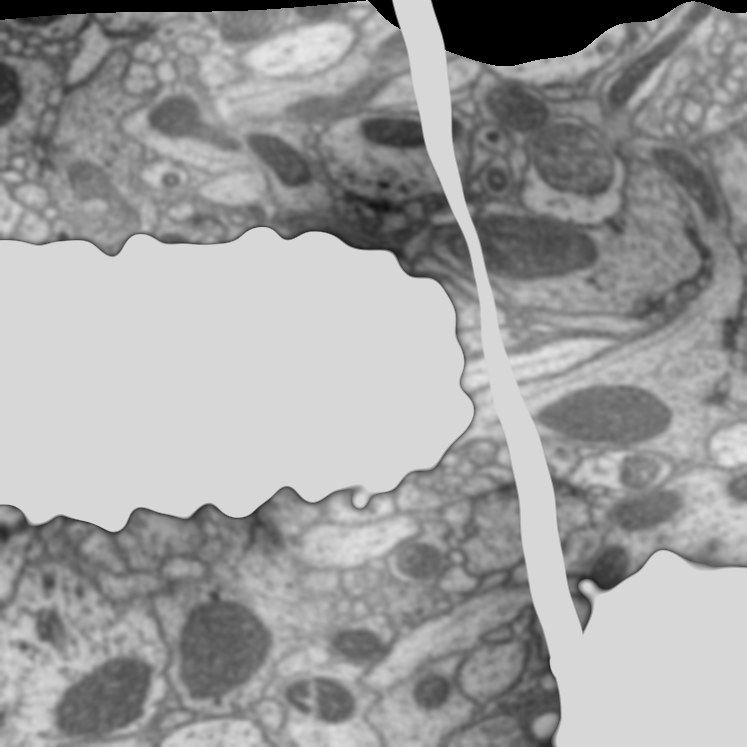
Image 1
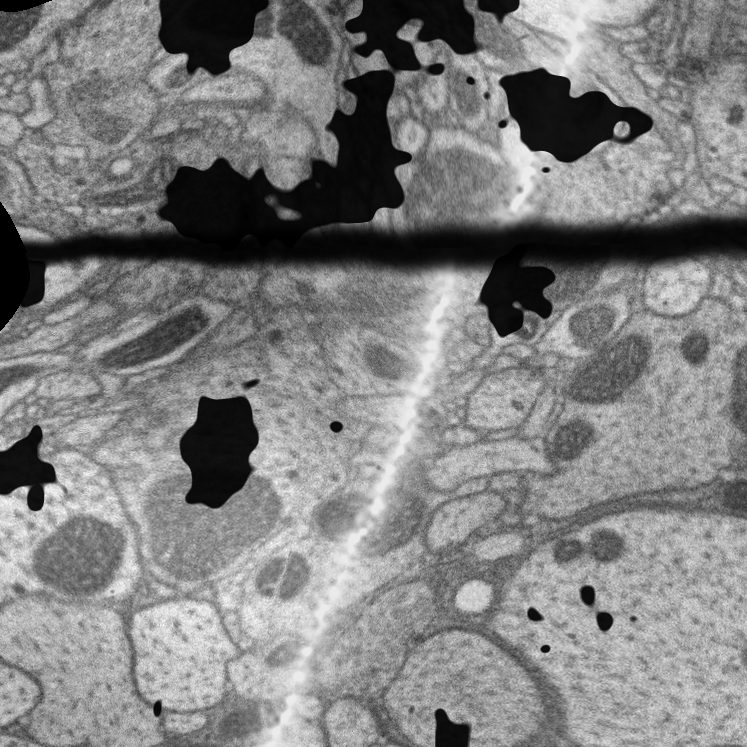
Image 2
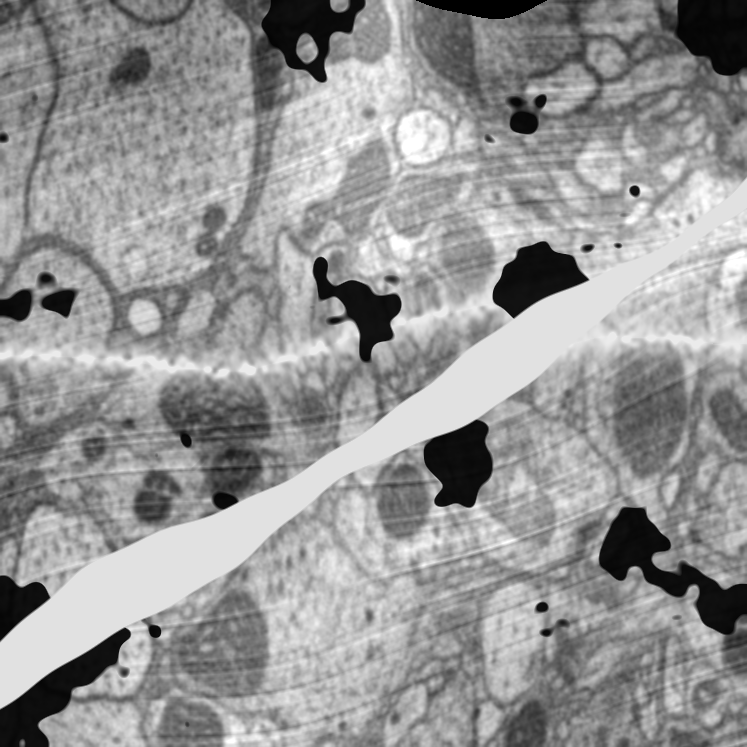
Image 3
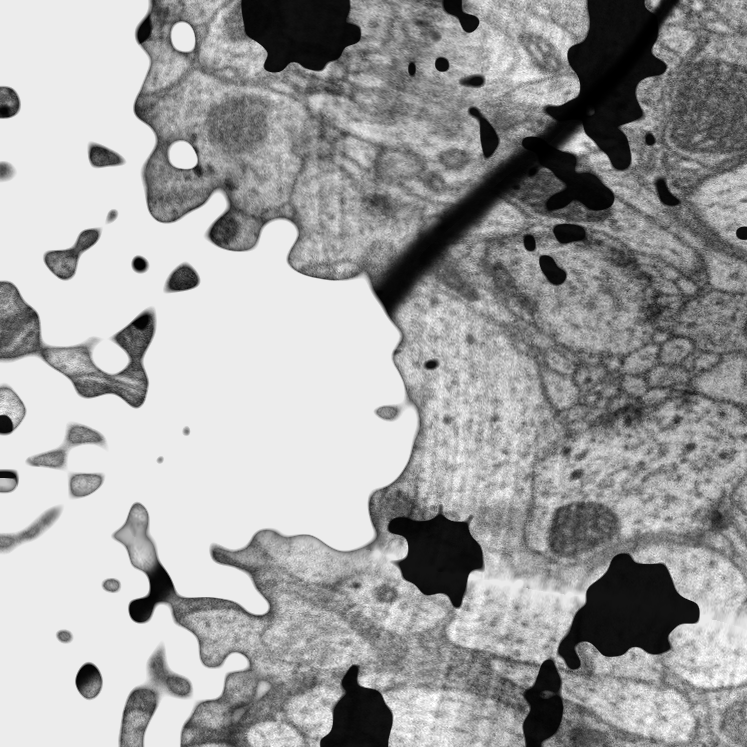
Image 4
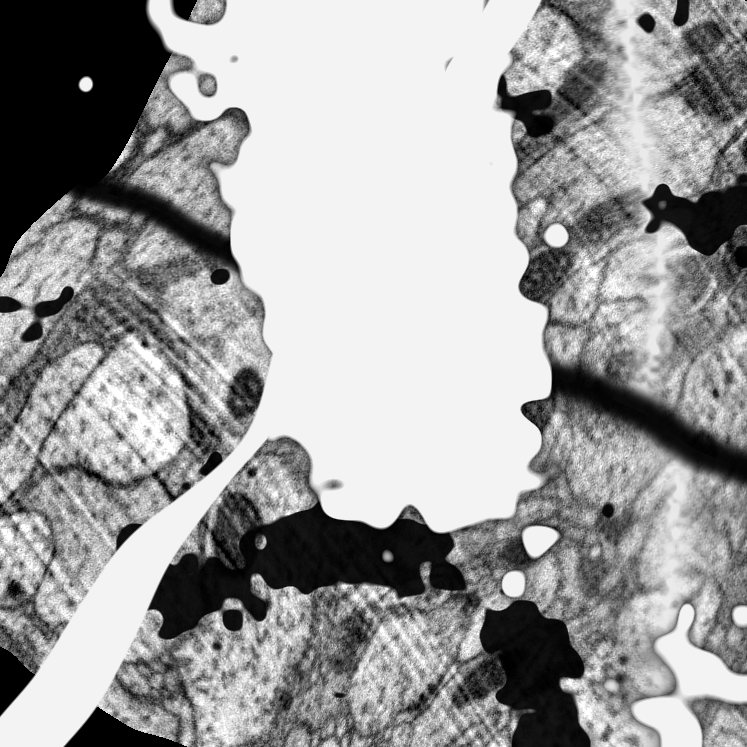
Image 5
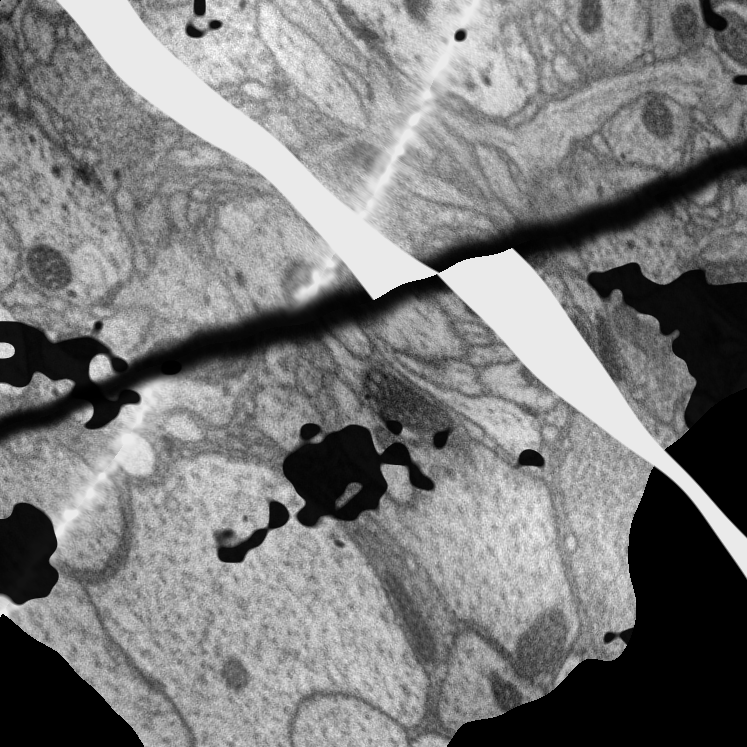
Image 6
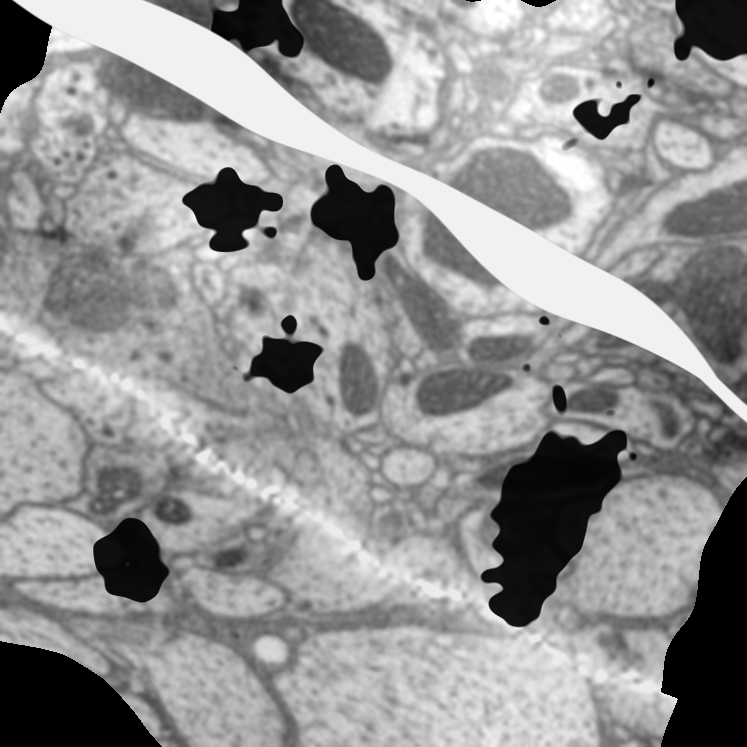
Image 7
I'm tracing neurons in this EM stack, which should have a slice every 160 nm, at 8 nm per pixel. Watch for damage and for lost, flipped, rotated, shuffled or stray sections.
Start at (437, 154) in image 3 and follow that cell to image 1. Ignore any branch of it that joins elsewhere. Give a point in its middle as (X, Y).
(739, 444)

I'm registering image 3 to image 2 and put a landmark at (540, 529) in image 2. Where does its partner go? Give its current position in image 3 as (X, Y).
(221, 259)

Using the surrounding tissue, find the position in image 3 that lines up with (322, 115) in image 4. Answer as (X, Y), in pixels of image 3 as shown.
(653, 500)

